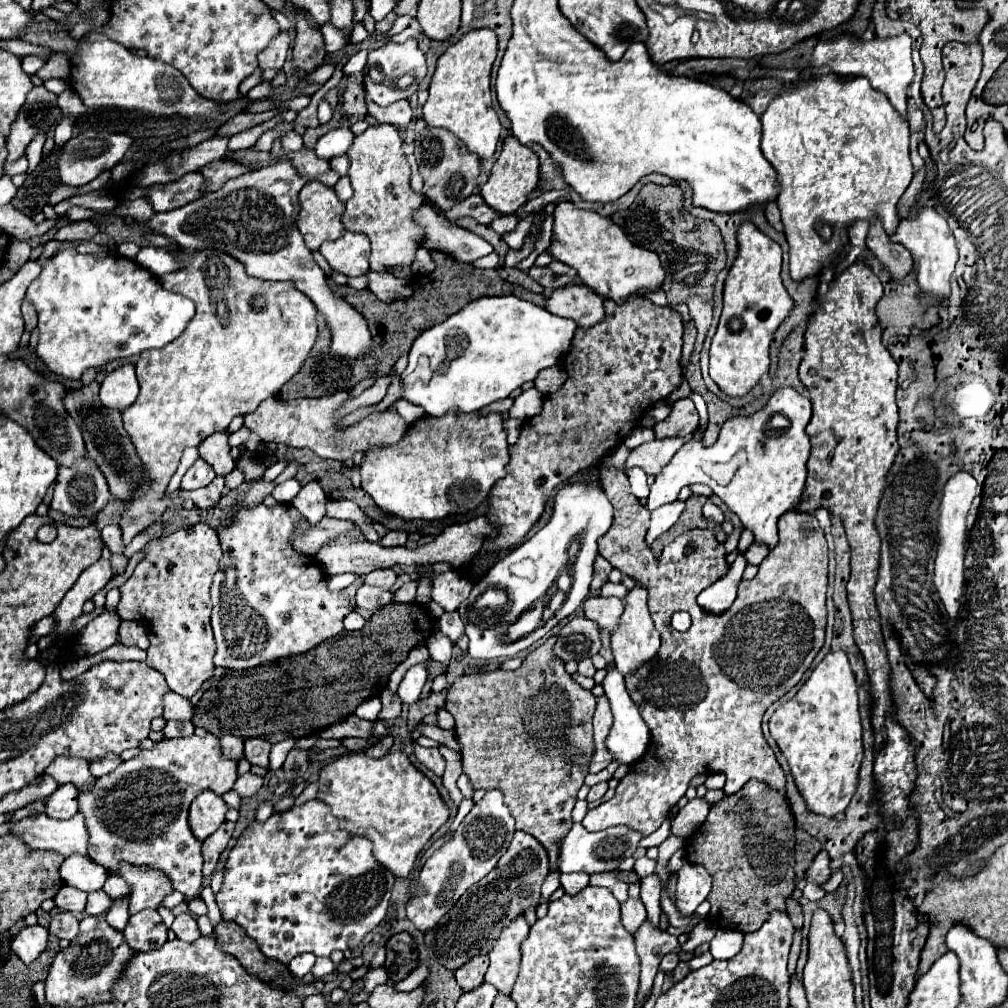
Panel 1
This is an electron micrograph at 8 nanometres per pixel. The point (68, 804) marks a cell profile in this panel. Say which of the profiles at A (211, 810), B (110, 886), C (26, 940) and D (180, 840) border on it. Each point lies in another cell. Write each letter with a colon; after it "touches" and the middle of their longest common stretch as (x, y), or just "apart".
A: apart
B: apart
C: apart
D: touches (77, 801)

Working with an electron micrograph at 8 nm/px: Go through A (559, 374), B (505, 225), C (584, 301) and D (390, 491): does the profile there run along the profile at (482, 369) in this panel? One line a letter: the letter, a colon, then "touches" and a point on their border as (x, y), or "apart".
A: touches (545, 368)
B: apart
C: touches (561, 316)
D: touches (451, 412)

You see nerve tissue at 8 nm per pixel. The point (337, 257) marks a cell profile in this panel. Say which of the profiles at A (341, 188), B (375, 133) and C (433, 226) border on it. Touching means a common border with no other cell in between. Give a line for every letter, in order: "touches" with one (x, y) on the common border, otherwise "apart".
A: apart
B: touches (369, 242)
C: apart

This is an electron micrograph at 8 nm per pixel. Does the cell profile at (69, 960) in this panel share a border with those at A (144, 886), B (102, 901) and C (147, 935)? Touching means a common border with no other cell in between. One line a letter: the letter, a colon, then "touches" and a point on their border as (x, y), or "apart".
A: apart
B: touches (96, 915)
C: touches (127, 943)

